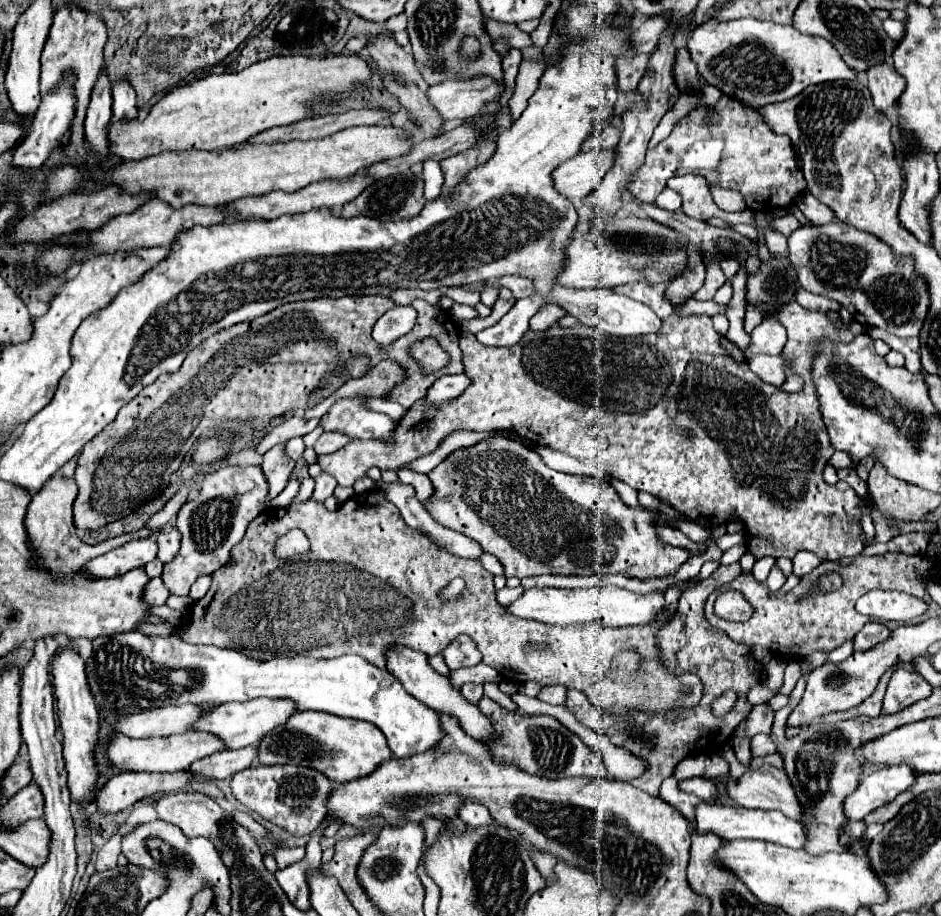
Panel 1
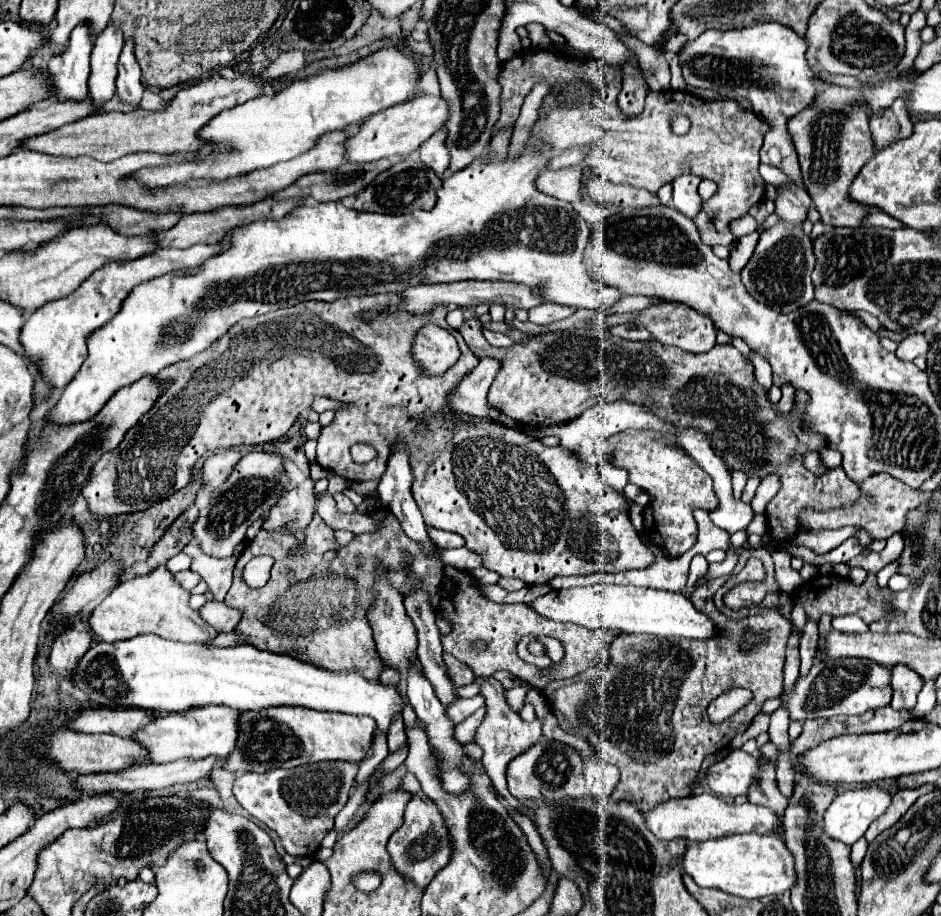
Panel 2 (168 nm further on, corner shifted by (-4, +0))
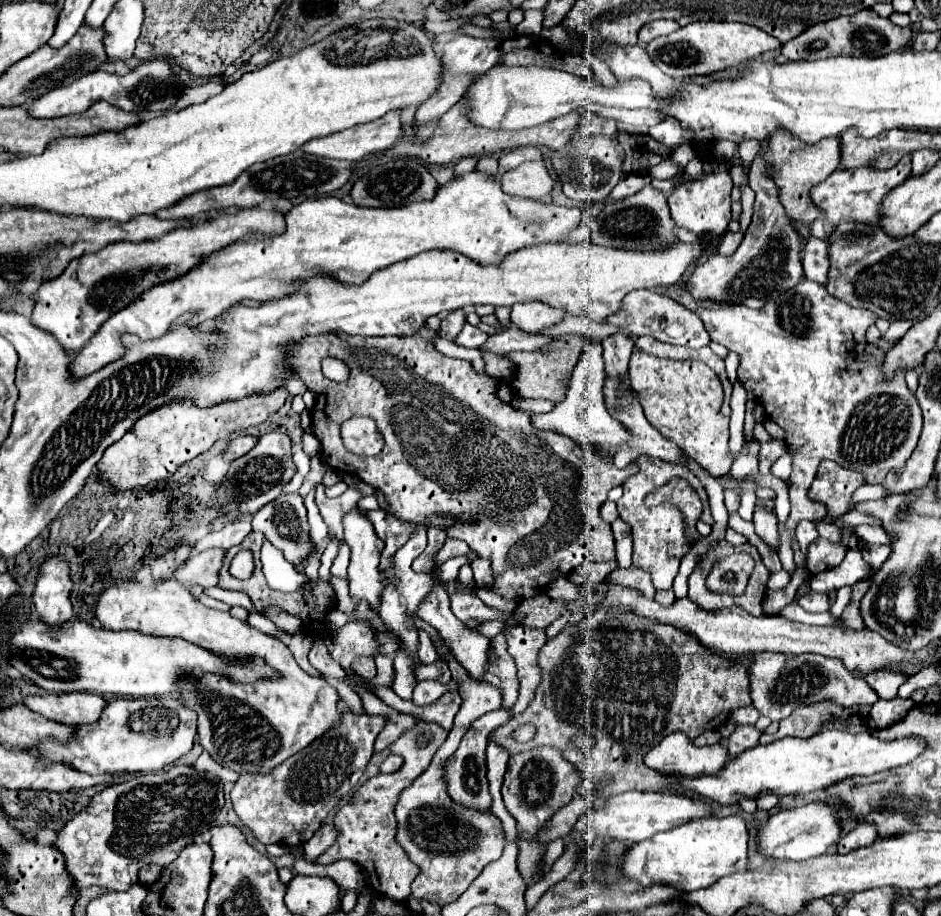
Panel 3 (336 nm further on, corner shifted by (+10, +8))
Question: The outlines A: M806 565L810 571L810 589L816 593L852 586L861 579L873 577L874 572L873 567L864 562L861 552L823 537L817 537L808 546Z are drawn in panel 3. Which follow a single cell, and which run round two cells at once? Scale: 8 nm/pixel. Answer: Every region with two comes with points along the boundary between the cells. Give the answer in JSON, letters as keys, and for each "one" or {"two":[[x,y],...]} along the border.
{"A":{"two":[[849,549],[836,566],[825,568],[810,575]]}}

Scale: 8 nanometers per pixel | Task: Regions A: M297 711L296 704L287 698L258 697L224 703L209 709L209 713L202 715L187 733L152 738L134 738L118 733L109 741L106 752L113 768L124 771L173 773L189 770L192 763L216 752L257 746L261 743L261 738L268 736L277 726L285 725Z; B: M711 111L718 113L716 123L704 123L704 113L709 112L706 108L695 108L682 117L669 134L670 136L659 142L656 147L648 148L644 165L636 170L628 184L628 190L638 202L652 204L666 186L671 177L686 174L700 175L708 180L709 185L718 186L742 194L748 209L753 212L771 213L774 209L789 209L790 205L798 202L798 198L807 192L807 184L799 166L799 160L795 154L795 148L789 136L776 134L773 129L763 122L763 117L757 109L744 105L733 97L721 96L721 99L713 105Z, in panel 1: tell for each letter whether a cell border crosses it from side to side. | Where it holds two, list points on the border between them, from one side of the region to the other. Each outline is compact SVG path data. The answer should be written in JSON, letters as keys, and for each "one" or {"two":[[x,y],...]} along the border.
{"A":{"two":[[192,728],[198,731],[208,731],[218,736],[224,742],[226,748]]},"B":"one"}

